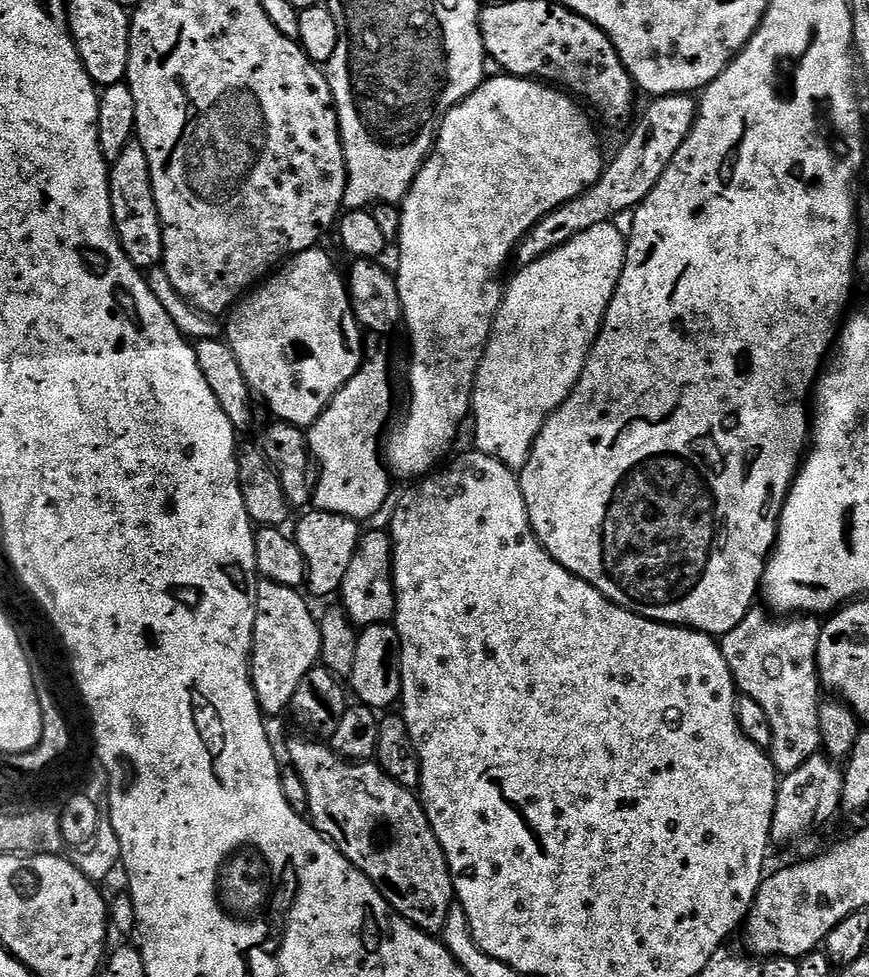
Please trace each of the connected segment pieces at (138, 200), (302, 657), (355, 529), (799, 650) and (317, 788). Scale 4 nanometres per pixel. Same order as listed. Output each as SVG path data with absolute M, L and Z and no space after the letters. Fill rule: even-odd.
M128 144L126 150L122 150L122 154L111 161L108 181L112 217L122 250L126 250L130 262L136 268L151 270L157 267L164 259L164 228L160 224L158 206L154 200L150 162L141 144Z
M260 582L256 585L256 625L252 631L252 685L265 717L280 716L292 706L294 693L320 658L320 622L304 601L303 591Z
M308 510L301 516L304 517L296 524L294 539L298 550L302 550L302 558L306 562L307 591L309 593L312 591L316 596L335 597L346 578L346 570L350 570L354 550L358 550L358 542L362 535L361 525L345 516L319 510Z
M754 606L746 618L719 641L739 695L754 698L770 721L770 755L772 765L780 774L798 770L806 758L817 755L822 748L818 726L822 685L816 670L821 627L821 621L812 614L777 618L771 611Z
M303 738L304 740L292 740L288 744L288 756L291 767L296 769L296 772L302 778L302 782L306 786L306 794L308 795L308 811L307 815L310 817L311 823L316 827L321 834L328 840L335 844L336 849L348 861L353 864L358 870L362 870L362 874L366 874L370 878L370 882L378 891L386 897L388 905L399 916L407 918L415 928L421 928L423 932L431 932L433 934L443 933L446 926L446 918L448 912L452 909L454 903L454 893L452 890L452 875L448 869L448 863L444 857L442 846L438 842L438 838L434 834L434 830L428 821L428 815L424 812L424 805L420 803L417 793L415 791L398 786L398 782L391 780L389 776L381 770L379 764L375 762L349 762L344 757L339 756L338 753L333 752L327 743L321 742L316 738Z

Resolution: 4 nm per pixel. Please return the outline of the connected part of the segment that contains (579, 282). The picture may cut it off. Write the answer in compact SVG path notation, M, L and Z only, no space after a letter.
M612 222L590 226L590 230L578 234L560 248L555 248L554 251L546 253L542 258L542 262L537 263L531 269L531 272L533 271L532 280L516 280L513 284L510 284L510 294L505 295L496 315L496 321L492 323L492 336L488 339L488 345L484 348L484 356L480 359L480 365L476 371L476 381L472 387L470 425L472 424L472 432L476 435L475 451L486 454L490 458L498 458L498 462L502 462L507 468L513 470L524 468L529 454L532 453L532 444L538 438L542 426L548 421L550 414L554 414L554 410L558 410L558 406L562 406L562 402L566 402L566 398L570 398L574 386L580 381L580 375L588 361L592 344L600 332L600 327L604 324L604 315L614 298L614 290L622 278L622 270L626 262L626 250L628 246L625 233L620 233L615 228L616 226Z

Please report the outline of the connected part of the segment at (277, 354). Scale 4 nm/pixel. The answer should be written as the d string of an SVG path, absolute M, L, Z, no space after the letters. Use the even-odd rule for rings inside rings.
M317 246L297 252L279 271L269 275L231 309L232 321L228 328L226 324L228 344L238 358L238 366L242 366L242 374L258 393L259 399L261 396L268 403L276 420L297 424L302 429L323 417L328 403L339 394L342 386L346 386L346 382L350 382L350 378L354 378L366 359L366 347L360 337L362 329L356 321L352 299L348 297L345 277L336 269L331 254L322 249Z

